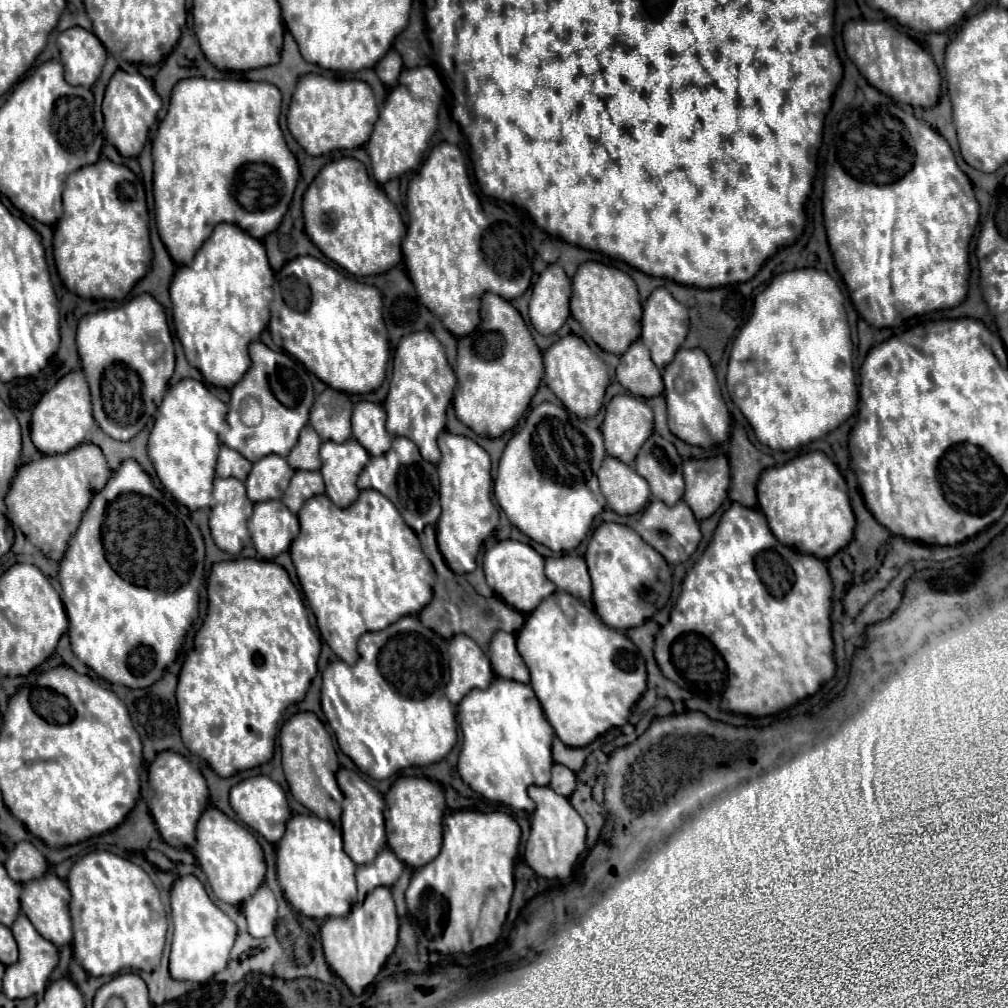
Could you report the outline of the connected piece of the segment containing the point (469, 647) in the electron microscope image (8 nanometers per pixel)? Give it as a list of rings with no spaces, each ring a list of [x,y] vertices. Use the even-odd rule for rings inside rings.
[[[457,633],[448,646],[451,679],[445,693],[457,705],[471,689],[485,689],[493,679],[491,663],[479,645],[467,635]]]

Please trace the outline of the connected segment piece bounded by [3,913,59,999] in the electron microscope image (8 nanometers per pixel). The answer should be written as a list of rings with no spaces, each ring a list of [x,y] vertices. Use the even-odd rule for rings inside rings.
[[[23,913],[15,919],[15,923],[11,925],[11,931],[13,931],[15,941],[19,945],[19,961],[5,969],[3,993],[9,999],[25,999],[25,997],[31,997],[31,995],[43,995],[51,971],[59,963],[59,951],[57,951],[57,947],[53,943],[49,943],[47,939],[43,939],[35,931],[35,927],[29,923],[29,919]]]

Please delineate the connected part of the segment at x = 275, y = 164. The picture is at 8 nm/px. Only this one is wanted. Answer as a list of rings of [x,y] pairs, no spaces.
[[[191,77],[191,79],[179,81],[173,87],[167,115],[161,119],[155,139],[153,139],[153,193],[155,193],[155,221],[157,221],[159,235],[177,265],[185,265],[185,263],[193,261],[195,253],[205,243],[205,239],[209,239],[209,235],[217,223],[233,223],[233,225],[241,227],[243,231],[247,231],[249,235],[253,235],[255,239],[263,239],[267,233],[271,233],[279,227],[283,215],[289,209],[289,203],[291,203],[291,197],[293,197],[293,191],[295,191],[295,185],[299,179],[297,159],[289,151],[289,147],[283,139],[283,133],[281,133],[281,127],[279,127],[279,113],[281,113],[281,93],[271,83],[233,81],[233,79],[217,81],[217,79],[205,79],[205,77]]]

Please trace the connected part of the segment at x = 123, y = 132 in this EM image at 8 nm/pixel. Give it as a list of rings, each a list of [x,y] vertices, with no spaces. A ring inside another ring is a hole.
[[[119,71],[111,77],[107,91],[105,91],[105,99],[103,99],[103,117],[105,117],[105,139],[117,147],[117,151],[123,157],[139,157],[145,141],[147,141],[147,133],[149,127],[155,123],[157,119],[157,111],[161,109],[161,97],[157,95],[153,89],[153,83],[149,79],[145,79],[140,73],[127,73],[127,71]],[[125,73],[125,75],[121,75]],[[123,79],[131,85],[127,85]],[[143,99],[143,101],[141,101]]]

